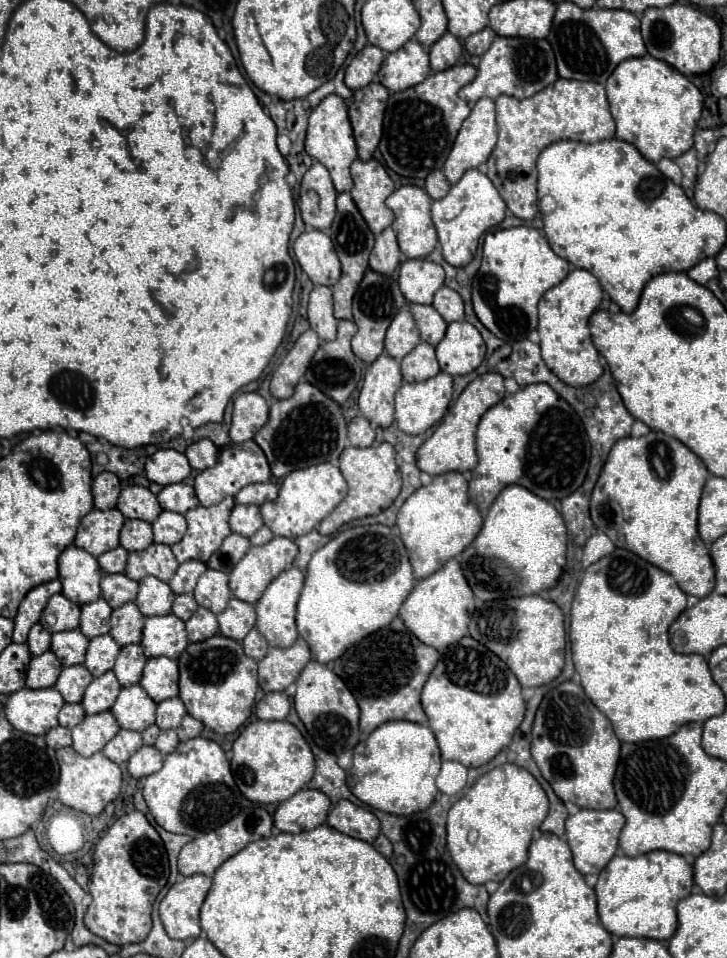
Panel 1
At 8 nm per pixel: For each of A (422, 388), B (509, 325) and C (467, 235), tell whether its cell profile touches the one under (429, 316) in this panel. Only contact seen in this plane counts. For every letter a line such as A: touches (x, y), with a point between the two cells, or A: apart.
A: apart
B: apart
C: apart

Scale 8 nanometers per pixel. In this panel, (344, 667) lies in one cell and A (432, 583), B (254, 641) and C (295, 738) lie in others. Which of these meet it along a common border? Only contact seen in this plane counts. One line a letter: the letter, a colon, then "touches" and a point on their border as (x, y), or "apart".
A: touches (416, 636)
B: apart
C: apart

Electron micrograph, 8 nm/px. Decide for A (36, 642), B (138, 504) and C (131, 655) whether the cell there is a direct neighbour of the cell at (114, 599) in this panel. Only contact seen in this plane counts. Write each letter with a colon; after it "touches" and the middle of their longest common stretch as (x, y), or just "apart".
A: apart
B: apart
C: apart

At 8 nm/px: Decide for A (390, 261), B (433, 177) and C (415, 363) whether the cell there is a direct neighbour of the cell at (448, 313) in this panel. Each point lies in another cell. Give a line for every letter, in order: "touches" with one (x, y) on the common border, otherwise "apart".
A: apart
B: apart
C: apart

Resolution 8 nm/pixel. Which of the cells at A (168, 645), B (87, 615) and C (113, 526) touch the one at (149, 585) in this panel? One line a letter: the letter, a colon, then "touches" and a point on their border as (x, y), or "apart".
A: touches (159, 615)
B: apart
C: apart

